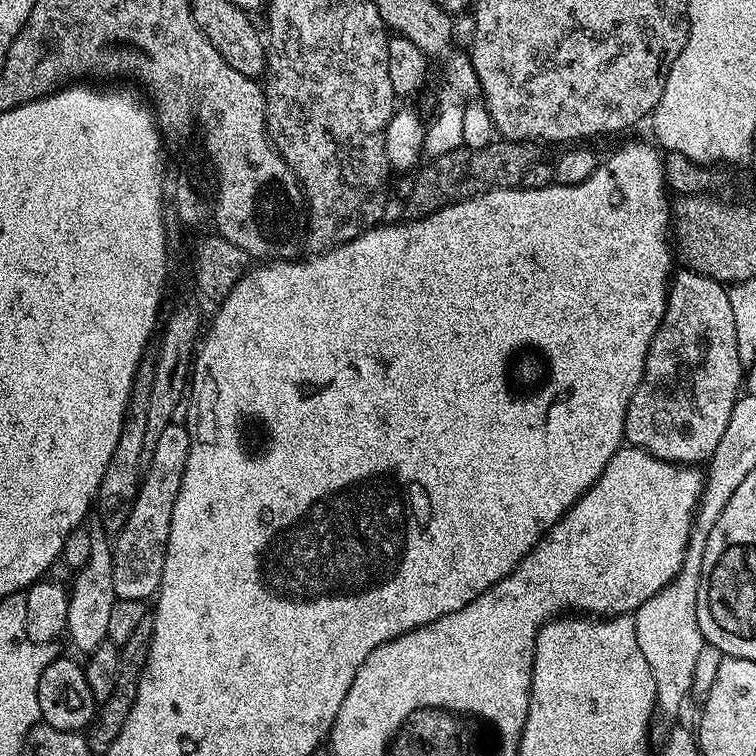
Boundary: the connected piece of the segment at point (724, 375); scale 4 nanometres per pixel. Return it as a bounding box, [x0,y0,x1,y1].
[624,271,746,466]

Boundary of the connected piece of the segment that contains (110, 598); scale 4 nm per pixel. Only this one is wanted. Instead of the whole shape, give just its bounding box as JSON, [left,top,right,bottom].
[66,518,117,654]

